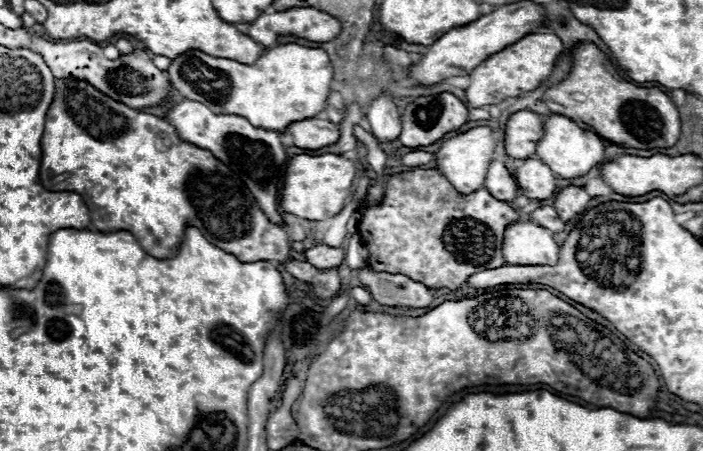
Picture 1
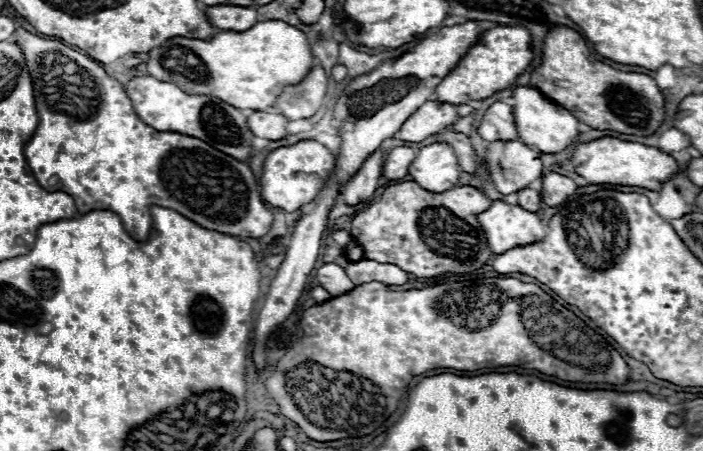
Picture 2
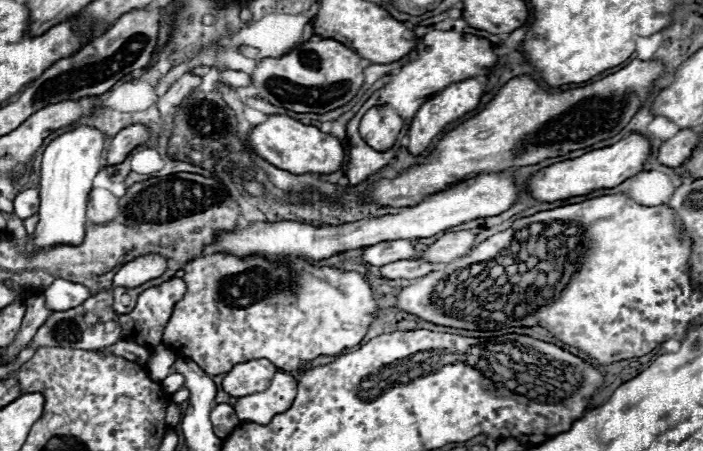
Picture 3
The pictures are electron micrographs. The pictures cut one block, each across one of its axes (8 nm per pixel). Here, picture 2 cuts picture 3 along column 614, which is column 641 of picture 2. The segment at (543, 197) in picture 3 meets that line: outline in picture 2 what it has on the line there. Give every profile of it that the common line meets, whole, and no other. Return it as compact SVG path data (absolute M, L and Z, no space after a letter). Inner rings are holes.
M604 136L592 142L580 142L574 148L570 158L576 174L586 178L590 184L618 184L618 186L642 186L648 190L660 190L664 182L668 182L676 172L678 164L670 154L660 152L658 148L640 144L640 142L626 142L620 138Z

